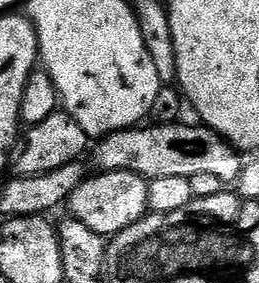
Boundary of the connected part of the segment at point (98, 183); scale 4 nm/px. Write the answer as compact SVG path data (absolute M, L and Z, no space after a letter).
M102 172L90 175L77 187L67 202L68 215L83 222L106 238L118 236L127 226L135 226L149 212L149 181L134 172Z

